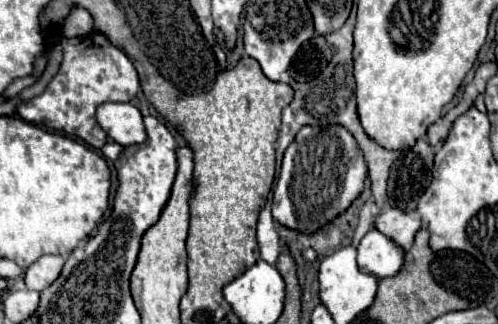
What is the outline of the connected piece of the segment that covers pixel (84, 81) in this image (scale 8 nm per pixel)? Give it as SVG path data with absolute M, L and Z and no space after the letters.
M91 32L75 40L55 40L61 42L65 50L59 72L45 88L45 94L31 98L29 102L21 102L17 106L17 114L41 128L61 130L93 148L101 148L107 142L107 134L97 124L95 110L103 102L129 102L139 90L137 70L133 62L119 48L111 46L101 32Z

